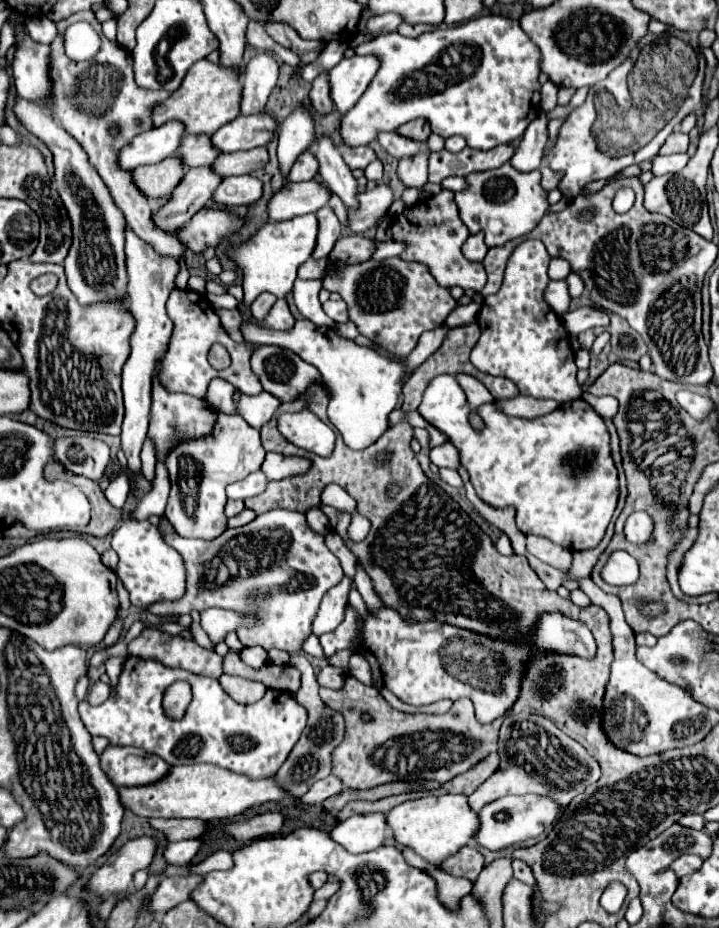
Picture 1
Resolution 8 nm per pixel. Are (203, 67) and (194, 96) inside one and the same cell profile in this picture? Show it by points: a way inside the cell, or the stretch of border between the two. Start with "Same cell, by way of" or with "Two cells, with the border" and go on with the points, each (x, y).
Same cell, by way of (195, 82)

